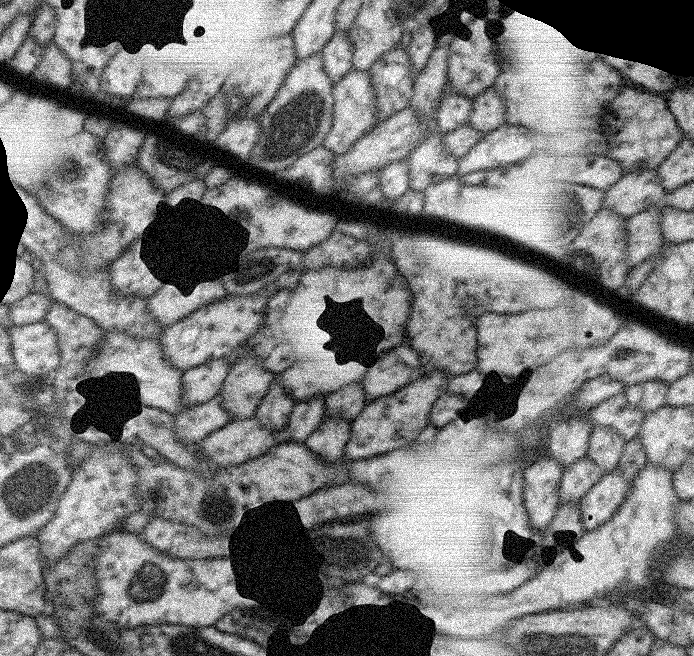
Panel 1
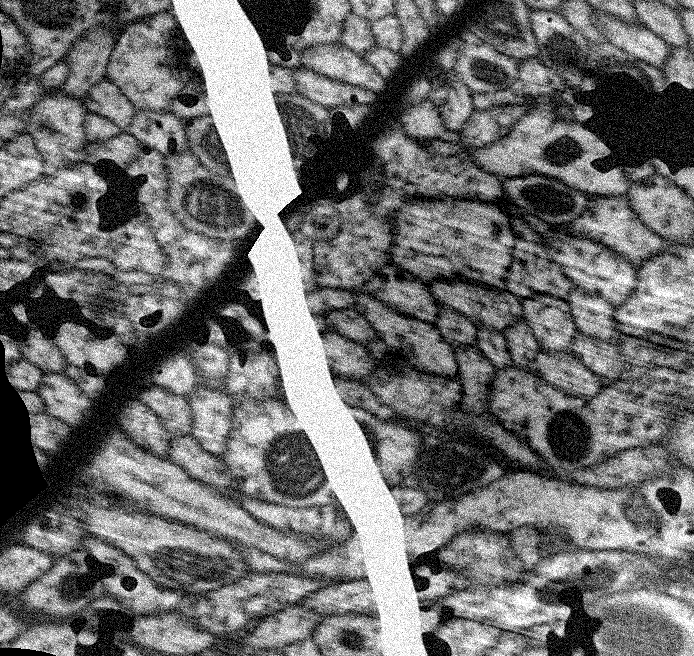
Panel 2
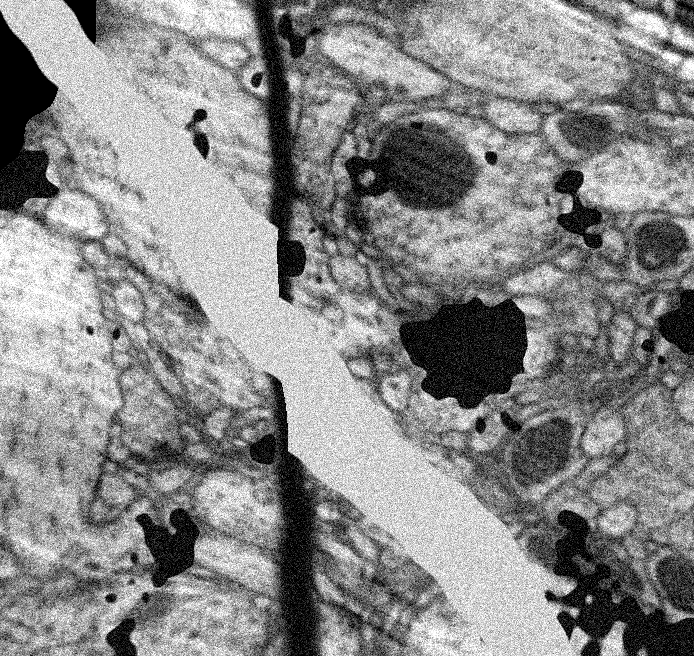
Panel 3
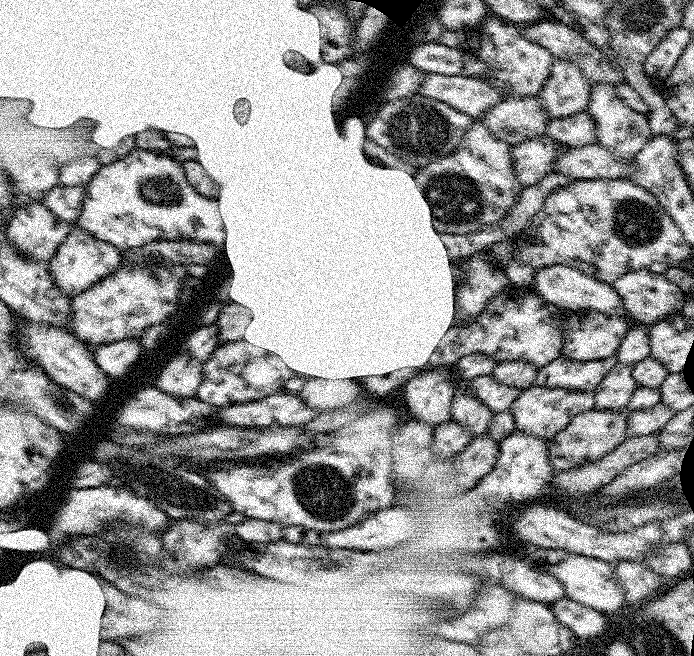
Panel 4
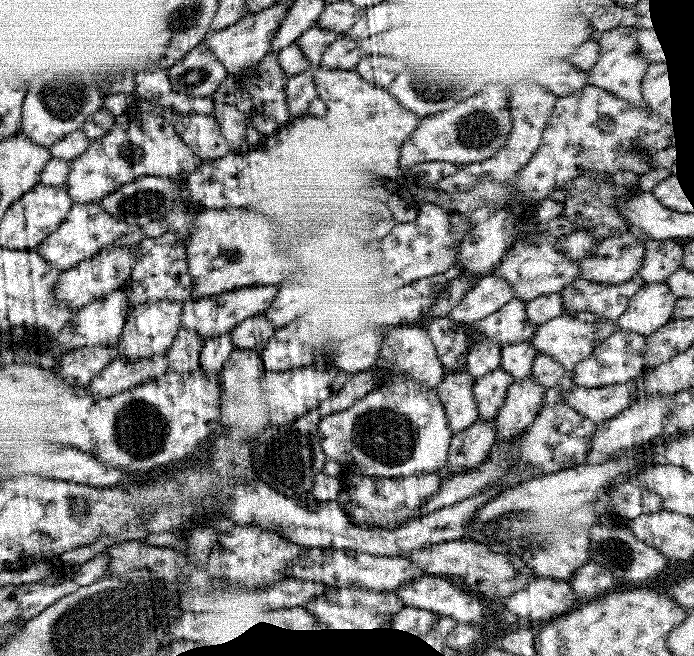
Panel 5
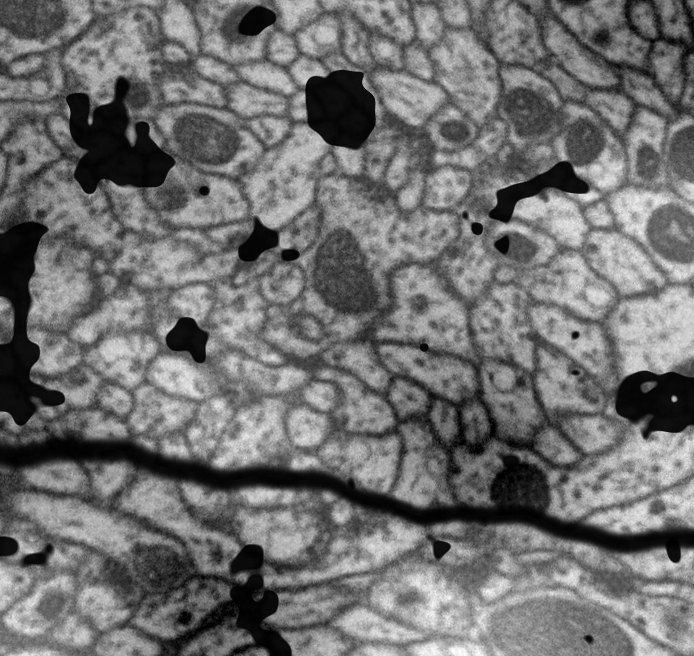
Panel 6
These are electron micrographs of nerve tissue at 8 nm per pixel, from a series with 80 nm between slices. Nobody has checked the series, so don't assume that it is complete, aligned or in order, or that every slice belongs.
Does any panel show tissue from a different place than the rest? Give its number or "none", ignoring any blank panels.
3

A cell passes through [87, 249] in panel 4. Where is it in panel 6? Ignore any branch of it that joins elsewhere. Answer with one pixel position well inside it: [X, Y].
[569, 282]

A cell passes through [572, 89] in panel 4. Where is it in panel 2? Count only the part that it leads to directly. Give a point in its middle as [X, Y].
[107, 99]

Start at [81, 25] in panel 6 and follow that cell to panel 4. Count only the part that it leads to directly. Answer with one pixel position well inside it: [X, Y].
[635, 26]

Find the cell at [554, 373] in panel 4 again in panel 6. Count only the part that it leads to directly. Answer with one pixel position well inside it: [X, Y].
[81, 388]

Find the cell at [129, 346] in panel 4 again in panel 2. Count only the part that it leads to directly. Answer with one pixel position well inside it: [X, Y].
[594, 317]

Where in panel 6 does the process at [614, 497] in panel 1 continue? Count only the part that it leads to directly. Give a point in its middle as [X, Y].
[156, 496]

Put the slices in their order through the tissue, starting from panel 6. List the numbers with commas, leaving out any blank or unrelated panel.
6, 5, 2, 1, 4

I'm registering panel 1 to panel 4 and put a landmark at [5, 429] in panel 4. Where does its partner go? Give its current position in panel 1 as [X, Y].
[99, 454]

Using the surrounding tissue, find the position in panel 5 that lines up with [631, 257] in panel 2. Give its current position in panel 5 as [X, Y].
[71, 259]

